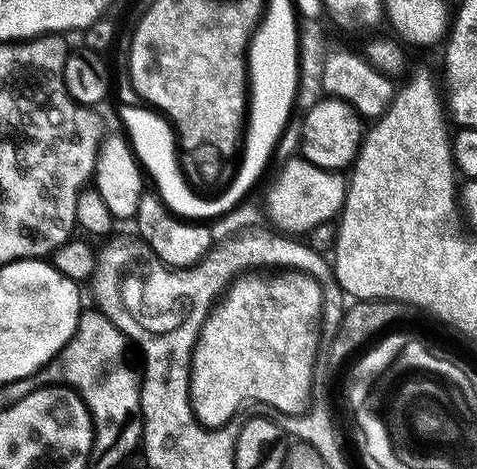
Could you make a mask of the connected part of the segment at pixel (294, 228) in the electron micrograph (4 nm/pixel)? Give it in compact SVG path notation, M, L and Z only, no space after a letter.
M301 156L283 161L280 168L266 194L266 214L273 229L287 236L306 236L312 228L341 215L348 185L341 173L321 169Z

